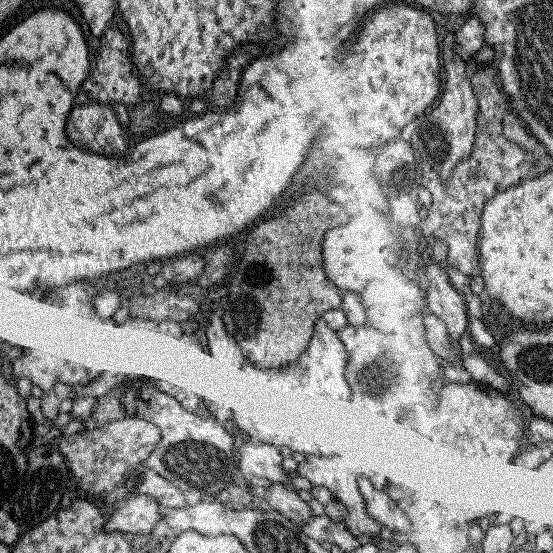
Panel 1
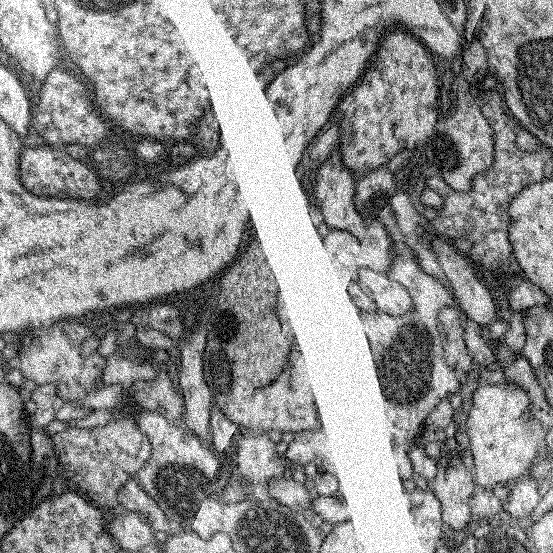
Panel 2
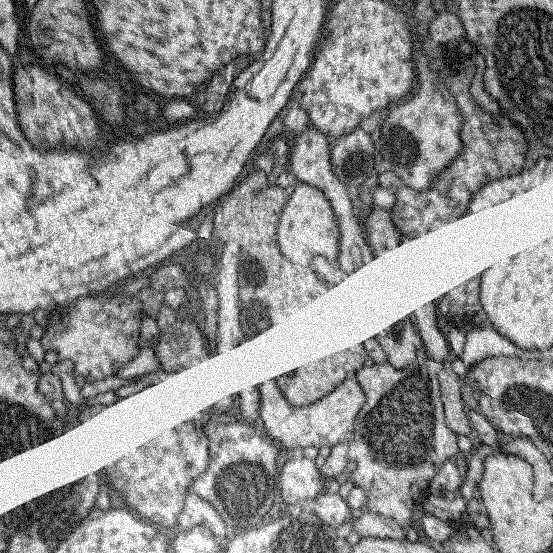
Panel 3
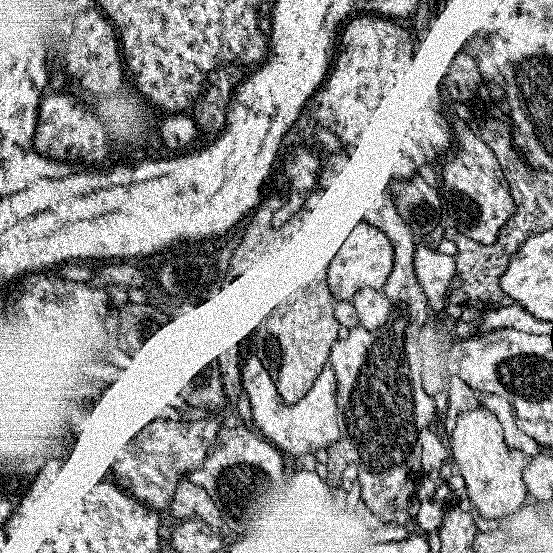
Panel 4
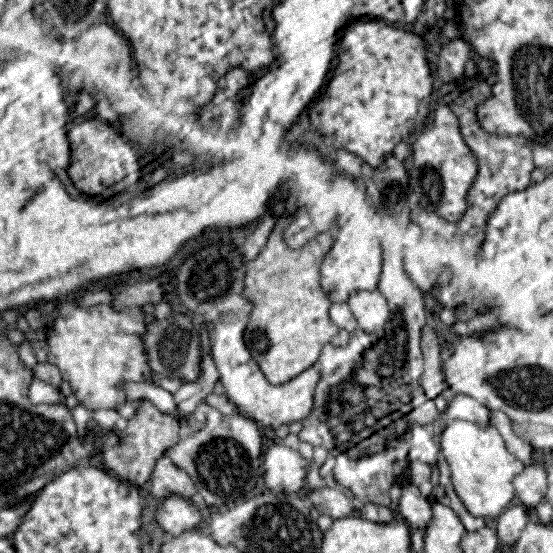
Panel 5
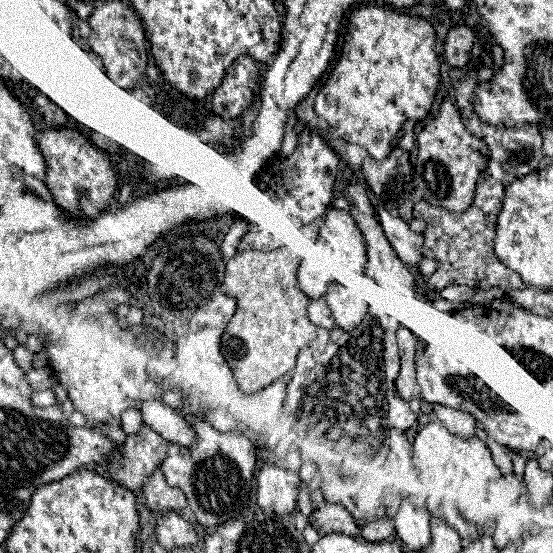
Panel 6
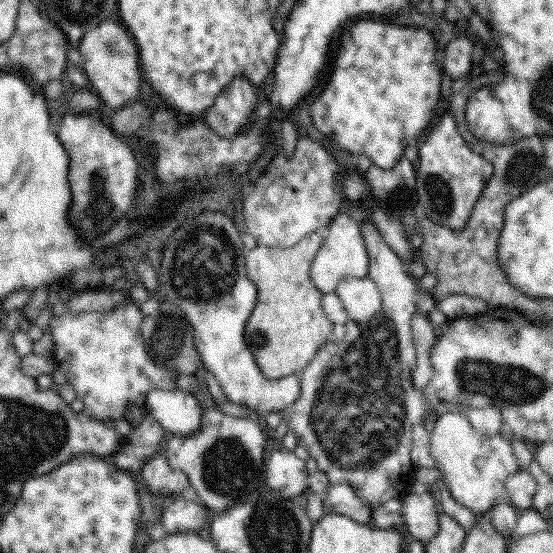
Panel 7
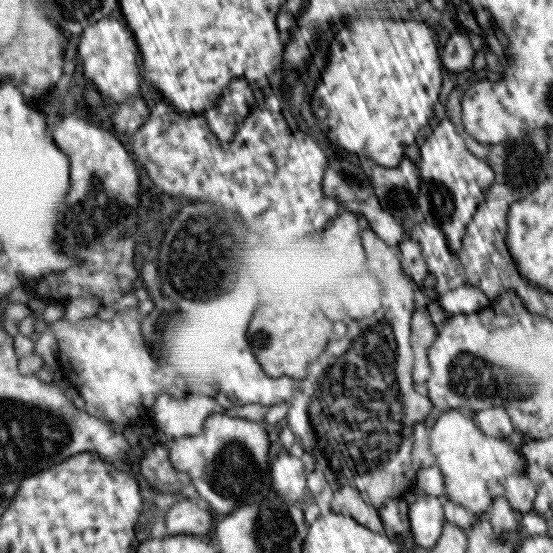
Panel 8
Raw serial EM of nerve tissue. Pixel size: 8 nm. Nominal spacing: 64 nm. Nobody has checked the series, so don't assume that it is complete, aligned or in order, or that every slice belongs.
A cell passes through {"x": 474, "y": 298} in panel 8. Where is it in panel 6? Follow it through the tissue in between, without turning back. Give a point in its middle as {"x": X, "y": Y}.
{"x": 456, "y": 294}

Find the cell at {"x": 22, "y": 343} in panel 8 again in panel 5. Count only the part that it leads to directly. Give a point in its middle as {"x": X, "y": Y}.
{"x": 27, "y": 355}

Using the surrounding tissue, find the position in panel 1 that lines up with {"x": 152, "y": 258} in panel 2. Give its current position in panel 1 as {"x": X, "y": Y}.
{"x": 170, "y": 212}

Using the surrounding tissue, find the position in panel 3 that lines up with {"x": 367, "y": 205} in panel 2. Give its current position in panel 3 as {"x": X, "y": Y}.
{"x": 342, "y": 164}

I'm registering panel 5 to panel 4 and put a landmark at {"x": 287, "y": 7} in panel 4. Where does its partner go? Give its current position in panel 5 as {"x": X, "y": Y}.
{"x": 289, "y": 10}

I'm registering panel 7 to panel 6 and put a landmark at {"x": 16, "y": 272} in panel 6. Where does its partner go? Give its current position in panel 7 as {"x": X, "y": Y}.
{"x": 34, "y": 264}

